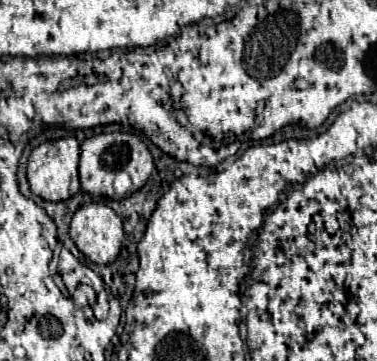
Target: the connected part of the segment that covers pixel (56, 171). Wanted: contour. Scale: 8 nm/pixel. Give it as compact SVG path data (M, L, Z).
M62 137L34 147L28 159L28 183L32 193L46 201L66 201L72 195L76 195L80 191L78 159L80 159L80 143L76 137Z

